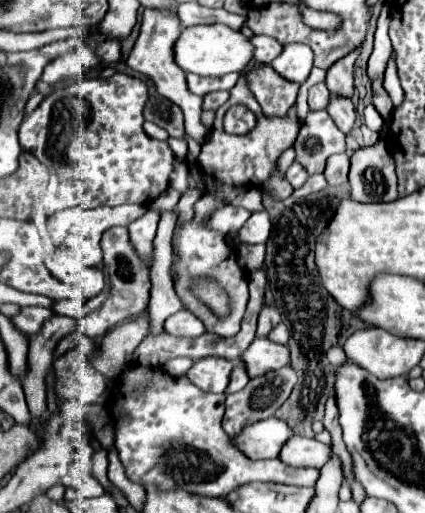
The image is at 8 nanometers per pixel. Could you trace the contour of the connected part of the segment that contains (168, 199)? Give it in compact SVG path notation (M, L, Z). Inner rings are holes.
M169 186L157 200L153 200L151 202L151 208L155 208L155 210L159 210L159 212L163 212L163 210L171 210L175 209L179 200L181 198L181 194L175 190L174 188L171 188Z

